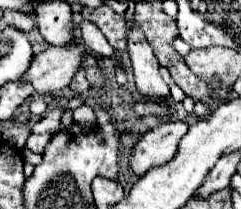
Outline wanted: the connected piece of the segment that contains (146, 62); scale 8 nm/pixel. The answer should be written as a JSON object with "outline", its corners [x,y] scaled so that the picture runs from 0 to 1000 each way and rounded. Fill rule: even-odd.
{"outline":[[[548,139],[531,158],[531,263],[556,321],[573,435],[622,483],[689,483],[705,416],[680,397],[656,282],[581,139]]]}

